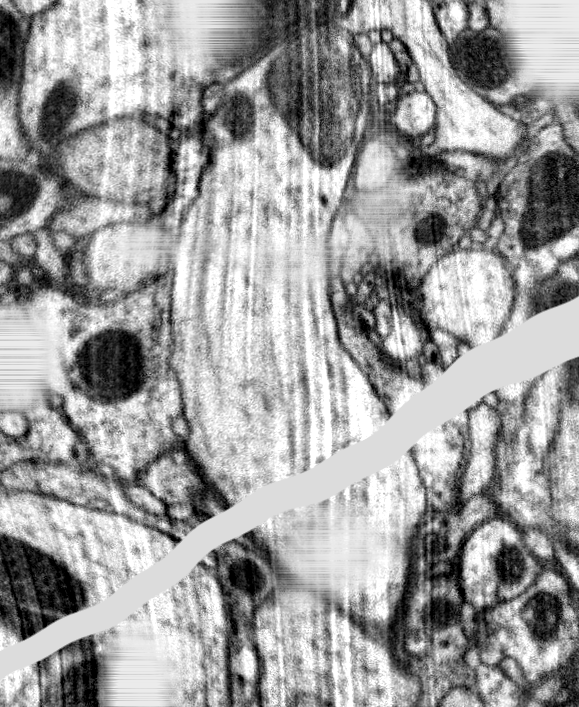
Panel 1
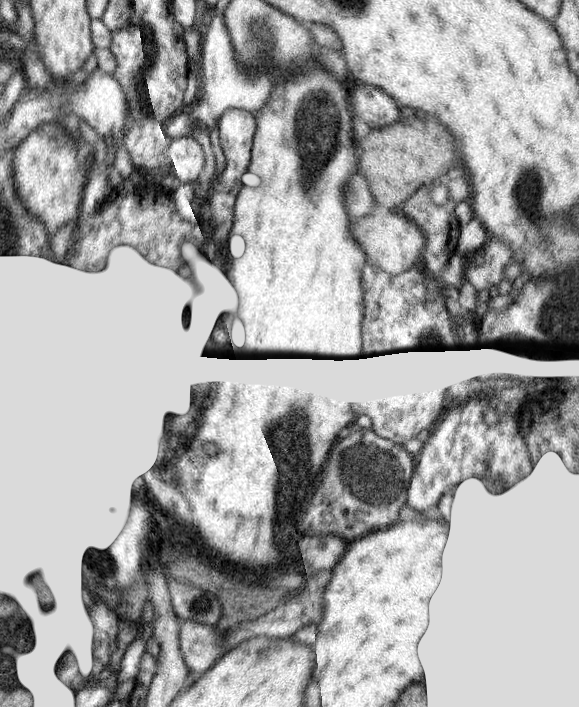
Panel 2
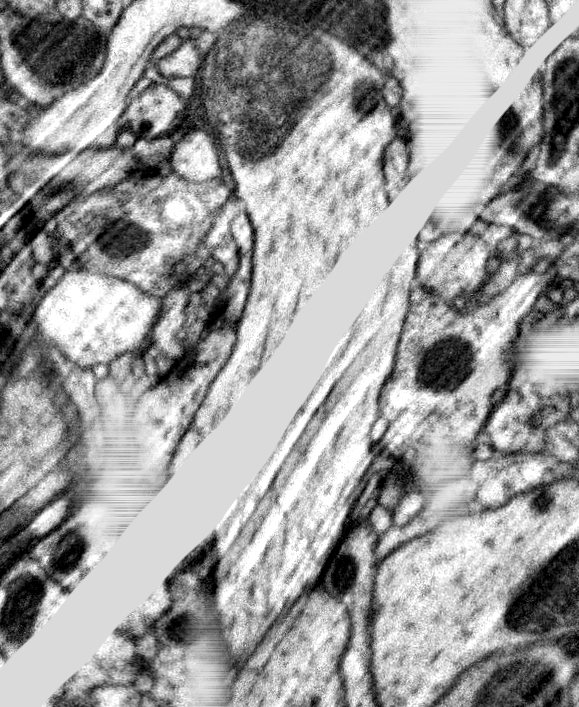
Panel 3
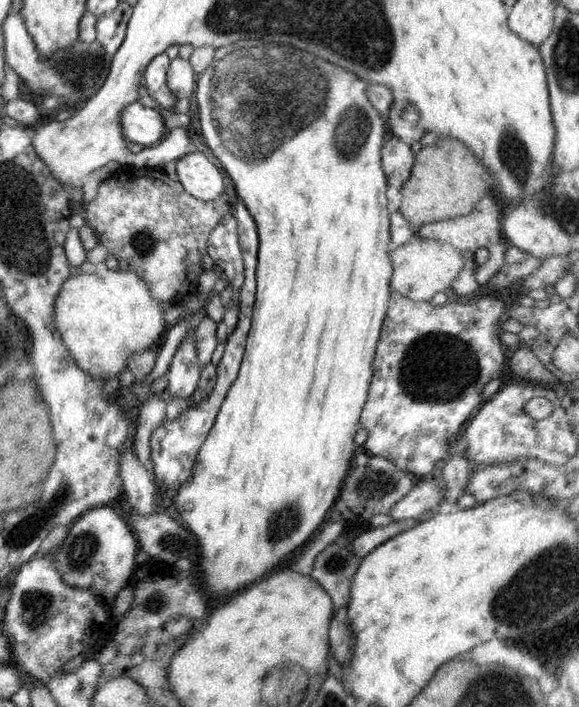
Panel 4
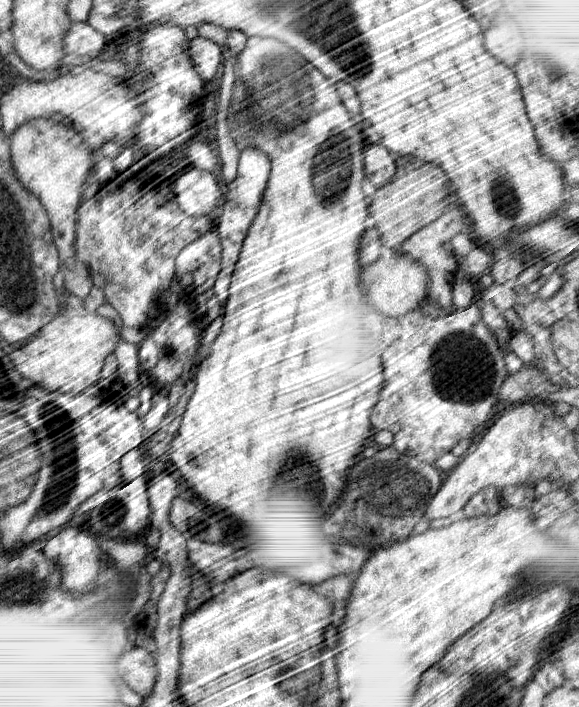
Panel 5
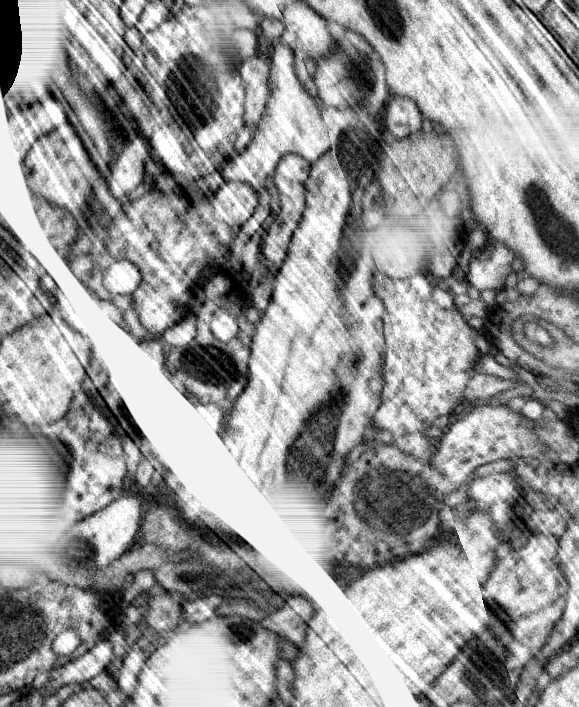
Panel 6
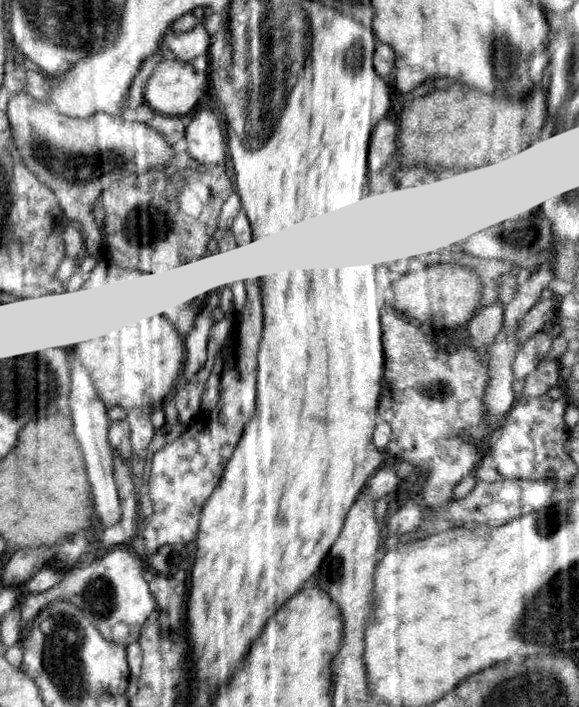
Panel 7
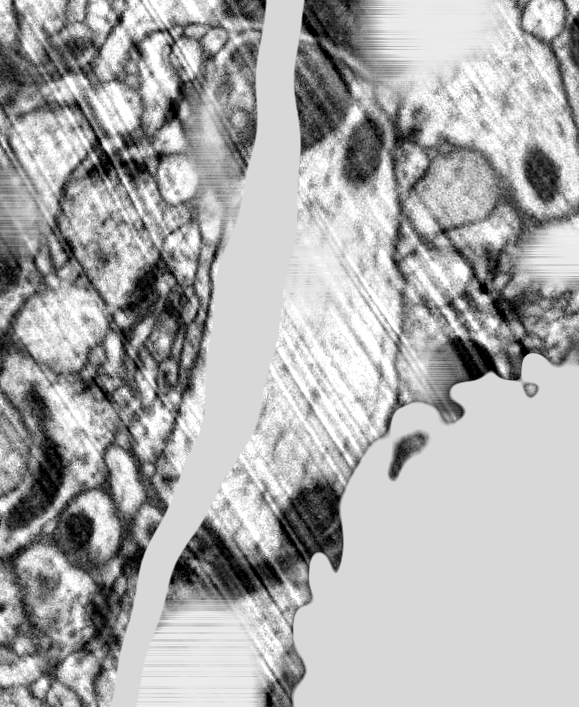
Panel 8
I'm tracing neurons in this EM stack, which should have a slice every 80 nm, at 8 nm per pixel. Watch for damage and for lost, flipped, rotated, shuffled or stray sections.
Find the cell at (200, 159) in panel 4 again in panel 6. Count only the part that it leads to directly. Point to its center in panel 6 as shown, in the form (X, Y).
(234, 202)

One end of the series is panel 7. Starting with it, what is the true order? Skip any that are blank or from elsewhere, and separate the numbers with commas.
7, 3, 1, 4, 8, 5, 2, 6

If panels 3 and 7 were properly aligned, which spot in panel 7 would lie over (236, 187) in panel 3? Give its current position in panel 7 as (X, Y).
(237, 179)

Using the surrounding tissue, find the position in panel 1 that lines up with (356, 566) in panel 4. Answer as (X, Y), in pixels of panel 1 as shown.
(225, 582)

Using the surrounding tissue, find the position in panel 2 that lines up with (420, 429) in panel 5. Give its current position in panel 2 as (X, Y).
(394, 415)

